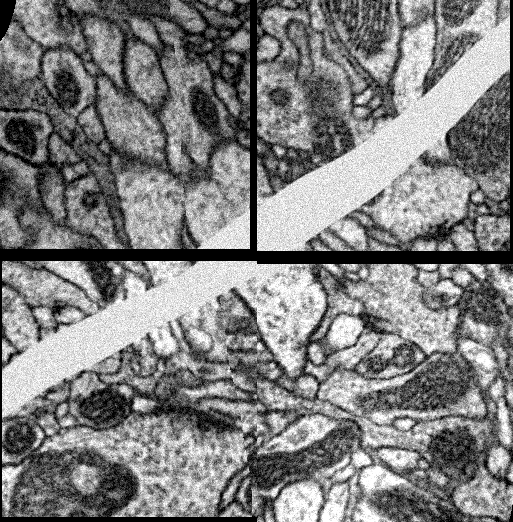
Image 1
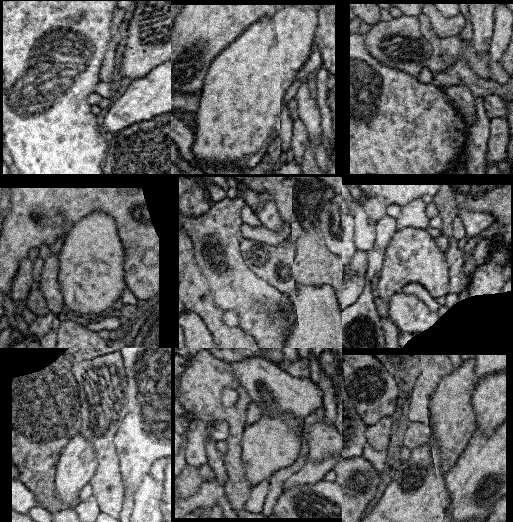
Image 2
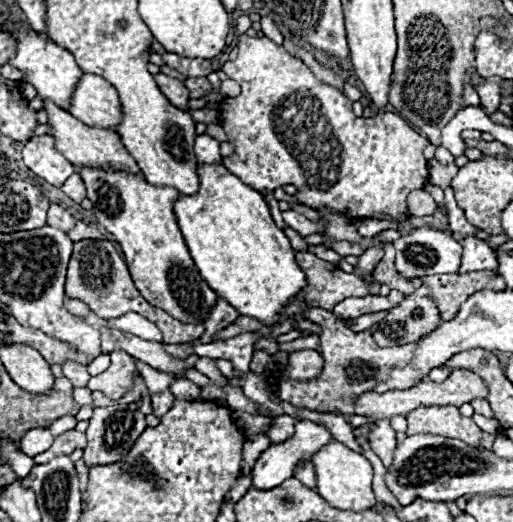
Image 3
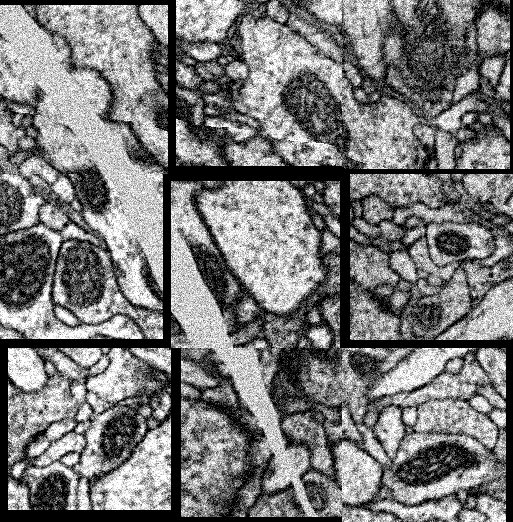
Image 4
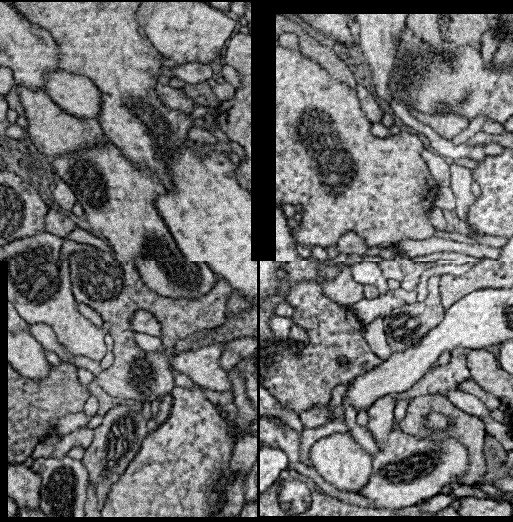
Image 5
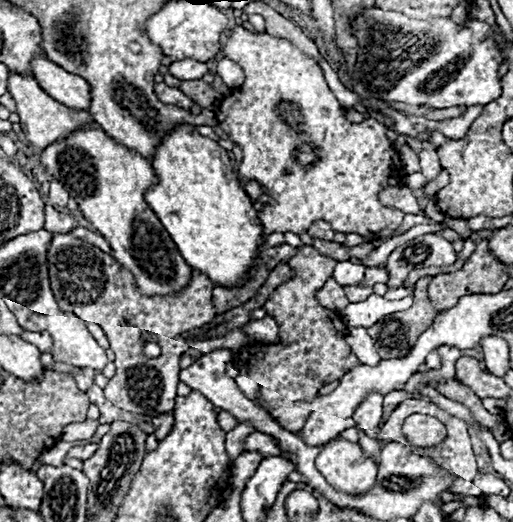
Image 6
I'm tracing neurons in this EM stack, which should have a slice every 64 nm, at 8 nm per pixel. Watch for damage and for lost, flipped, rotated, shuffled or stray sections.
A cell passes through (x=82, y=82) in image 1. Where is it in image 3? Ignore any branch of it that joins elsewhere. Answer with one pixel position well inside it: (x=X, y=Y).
(x=39, y=155)

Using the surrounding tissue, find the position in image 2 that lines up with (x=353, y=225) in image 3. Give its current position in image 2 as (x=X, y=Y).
(x=320, y=150)

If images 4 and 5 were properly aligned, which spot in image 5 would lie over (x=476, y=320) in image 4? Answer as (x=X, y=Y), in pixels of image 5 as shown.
(x=449, y=328)

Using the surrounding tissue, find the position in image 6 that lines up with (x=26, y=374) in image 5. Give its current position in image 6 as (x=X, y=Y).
(x=28, y=384)

